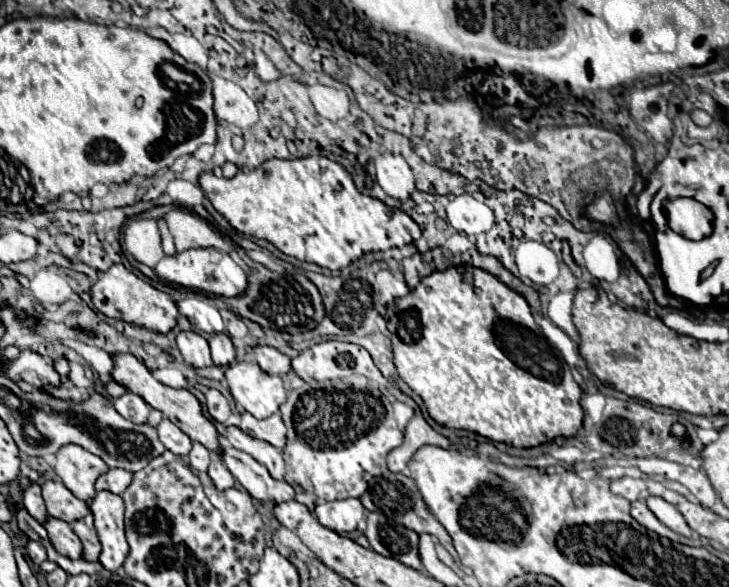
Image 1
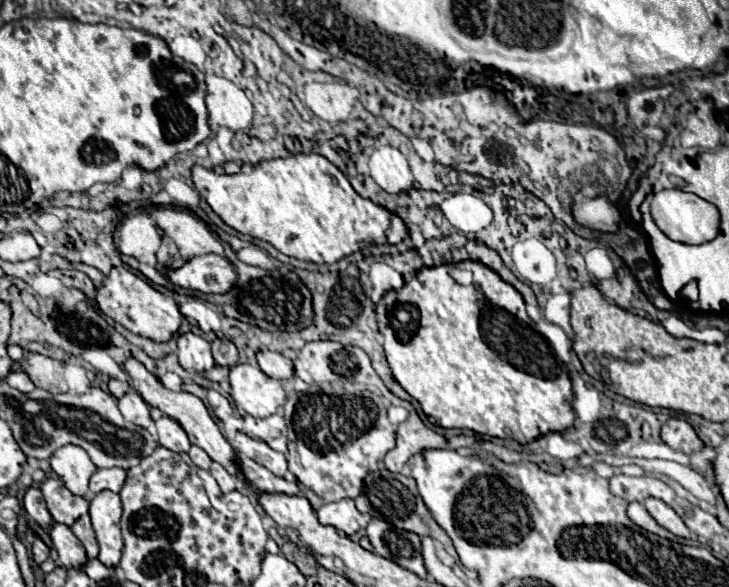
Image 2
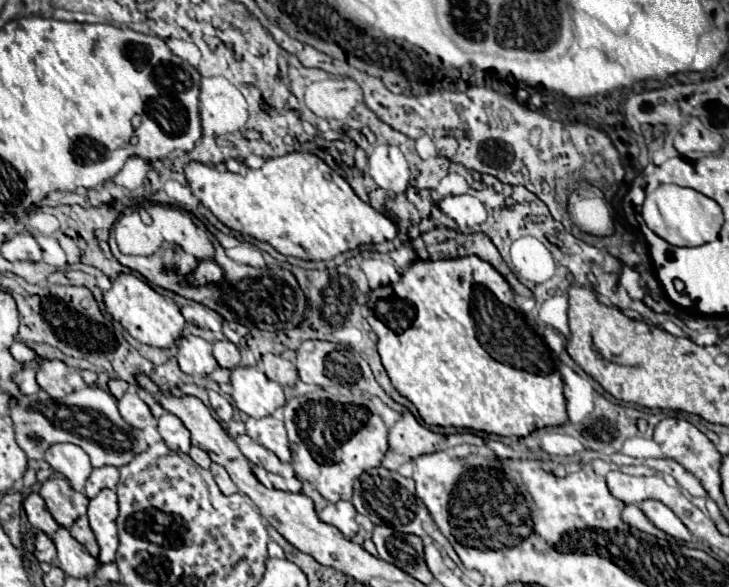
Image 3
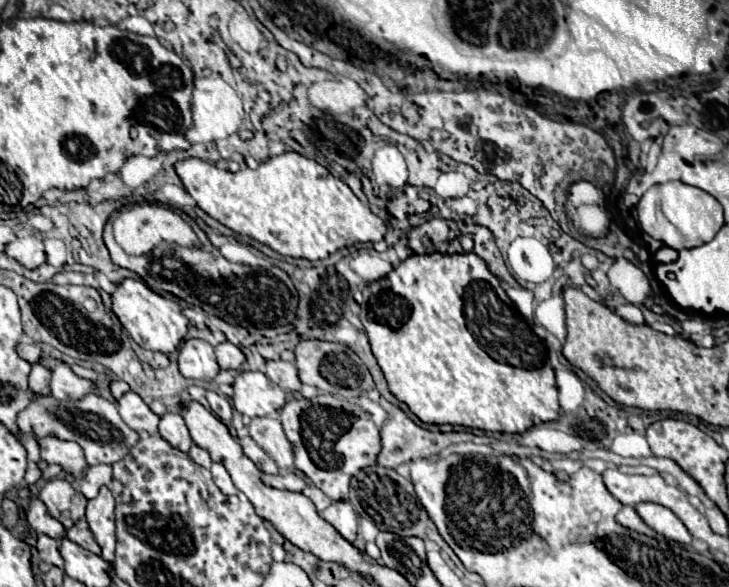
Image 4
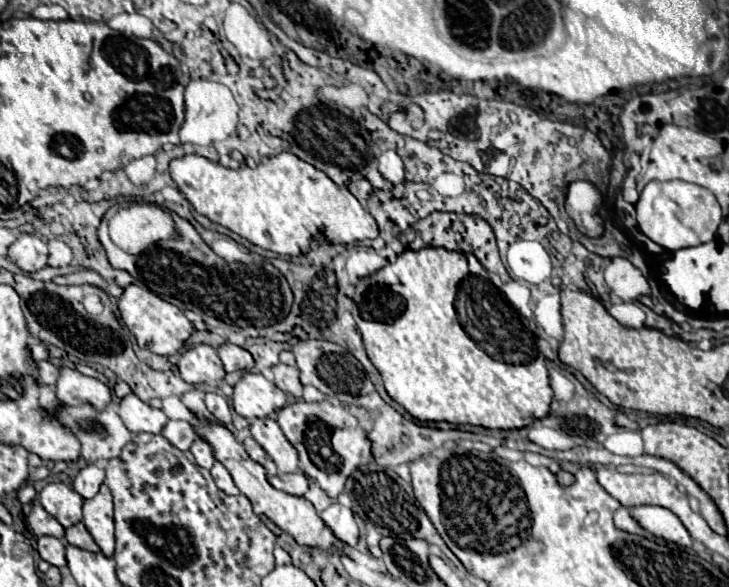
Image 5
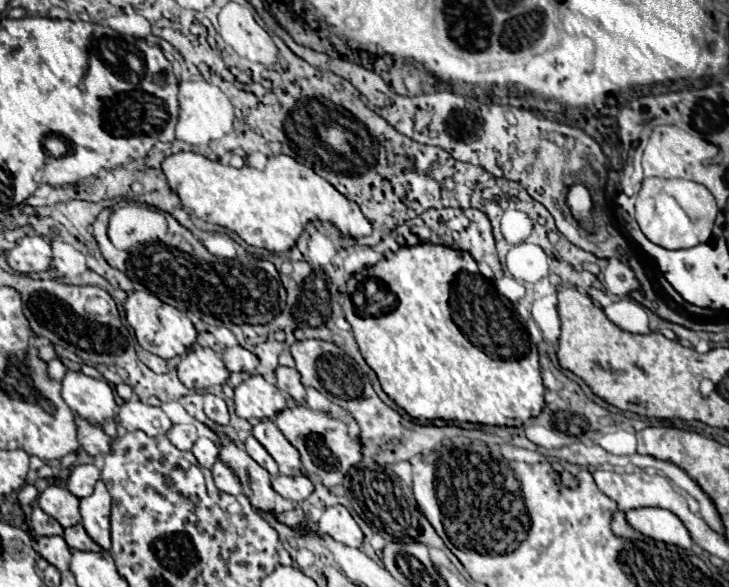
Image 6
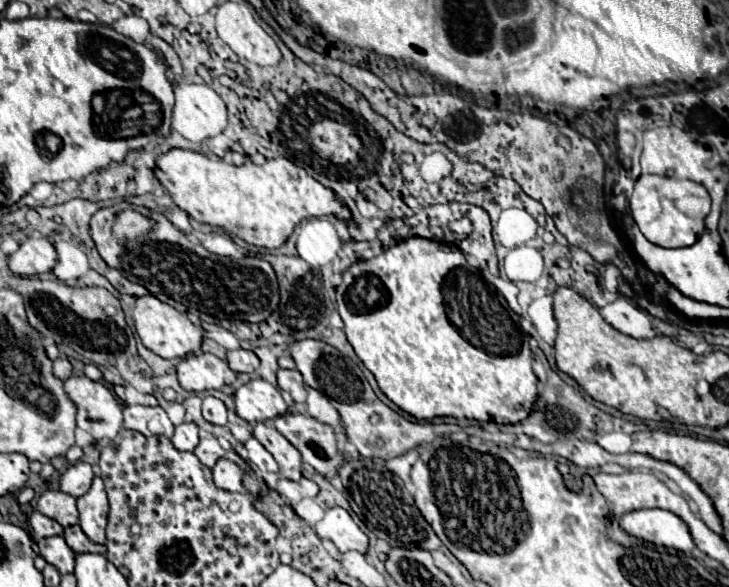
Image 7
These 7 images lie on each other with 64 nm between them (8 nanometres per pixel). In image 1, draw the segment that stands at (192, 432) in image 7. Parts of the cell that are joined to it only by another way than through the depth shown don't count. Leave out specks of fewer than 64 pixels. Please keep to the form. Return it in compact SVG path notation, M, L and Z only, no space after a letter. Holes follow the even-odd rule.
M164 418L158 426L158 436L160 436L160 442L176 456L186 456L190 452L190 446L192 446L192 440L176 426L172 424L168 418Z

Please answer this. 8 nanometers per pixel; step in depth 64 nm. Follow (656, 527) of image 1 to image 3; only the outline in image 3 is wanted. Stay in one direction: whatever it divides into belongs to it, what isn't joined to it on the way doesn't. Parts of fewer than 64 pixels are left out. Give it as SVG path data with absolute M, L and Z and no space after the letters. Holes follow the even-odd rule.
M628 504L628 506L624 508L622 518L624 518L630 526L634 526L634 528L638 528L638 530L642 530L642 532L654 534L654 536L658 536L658 538L666 538L666 534L660 532L660 528L656 528L656 526L644 516L644 512L640 512L640 508L634 506L634 504Z

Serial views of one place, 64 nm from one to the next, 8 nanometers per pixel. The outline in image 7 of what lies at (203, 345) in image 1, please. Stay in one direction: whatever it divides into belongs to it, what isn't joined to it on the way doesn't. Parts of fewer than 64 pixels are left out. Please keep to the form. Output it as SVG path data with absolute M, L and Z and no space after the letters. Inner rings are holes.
M210 352L188 354L180 360L176 372L180 386L188 392L220 390L224 384L232 384L236 376L224 360Z

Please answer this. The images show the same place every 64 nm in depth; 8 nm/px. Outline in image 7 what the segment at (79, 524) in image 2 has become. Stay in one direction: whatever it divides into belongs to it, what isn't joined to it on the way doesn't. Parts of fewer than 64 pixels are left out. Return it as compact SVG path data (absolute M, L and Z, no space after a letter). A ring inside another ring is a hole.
M68 526L68 528L64 528L64 540L66 540L66 544L68 544L76 554L80 554L80 552L98 552L98 554L104 554L104 552L106 552L106 548L104 548L102 544L92 542L92 540L82 532L80 526Z

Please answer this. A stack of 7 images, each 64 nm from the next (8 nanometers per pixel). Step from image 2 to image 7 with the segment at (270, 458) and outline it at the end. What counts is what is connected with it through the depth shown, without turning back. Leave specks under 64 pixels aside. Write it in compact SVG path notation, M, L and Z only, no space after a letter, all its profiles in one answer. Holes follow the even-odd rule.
M252 436L250 440L244 442L248 450L248 462L258 470L258 472L278 472L278 464L272 458L272 454Z

